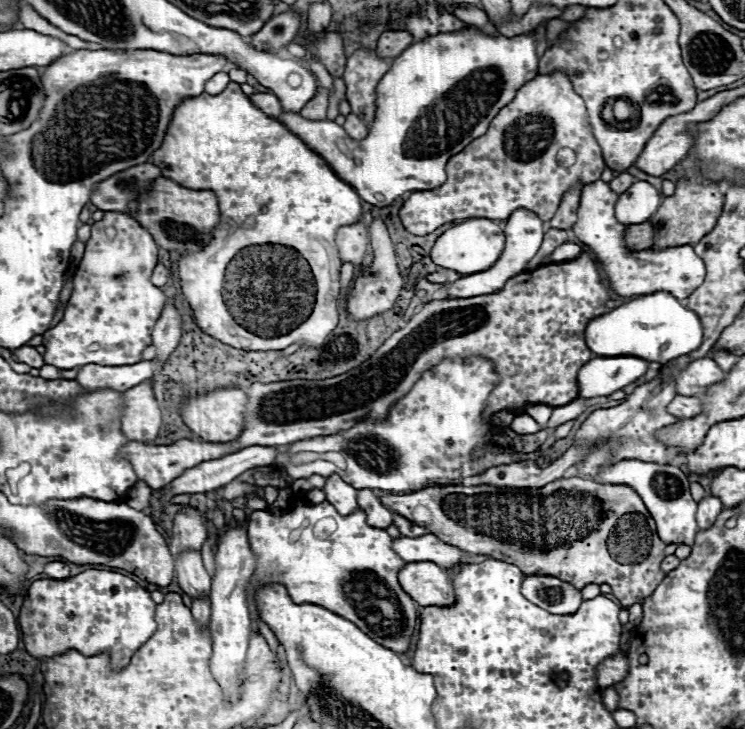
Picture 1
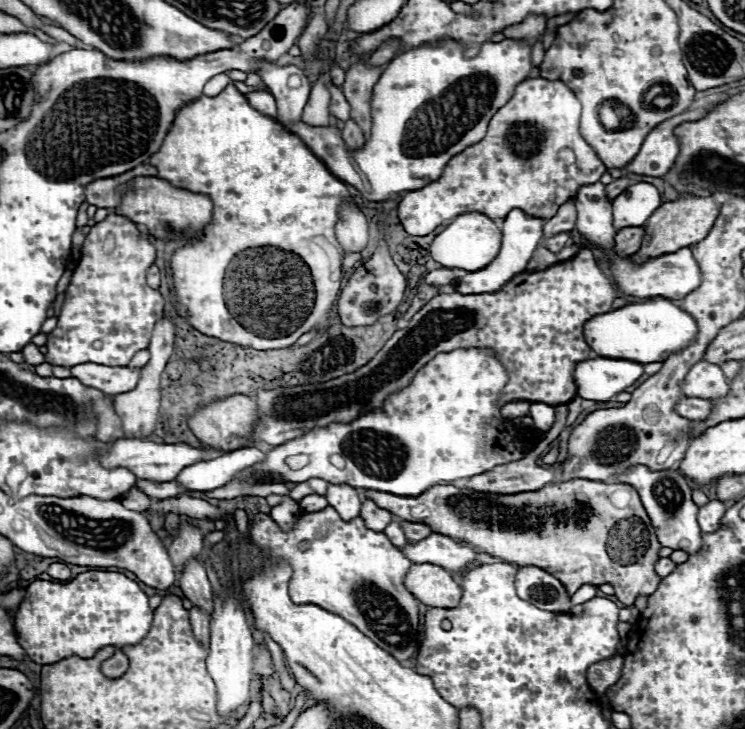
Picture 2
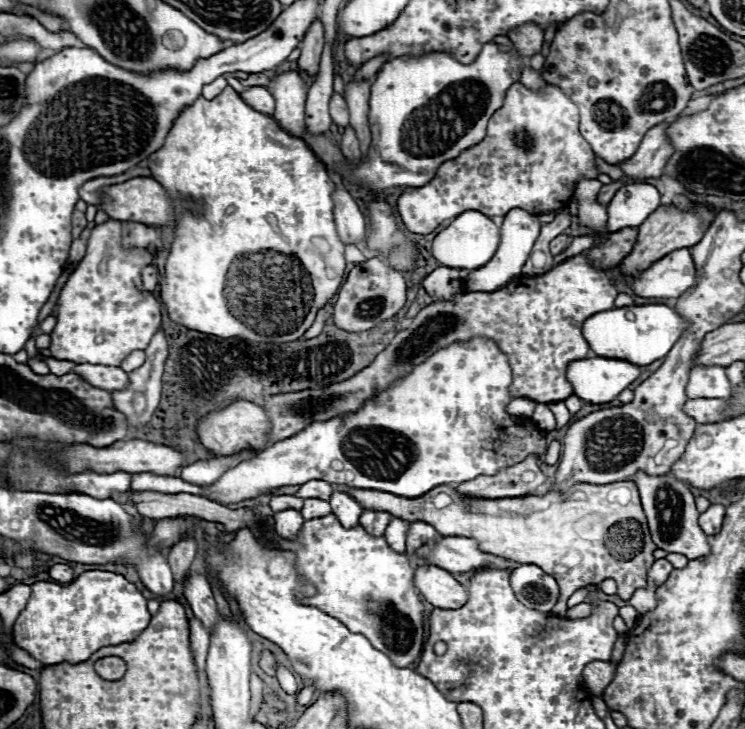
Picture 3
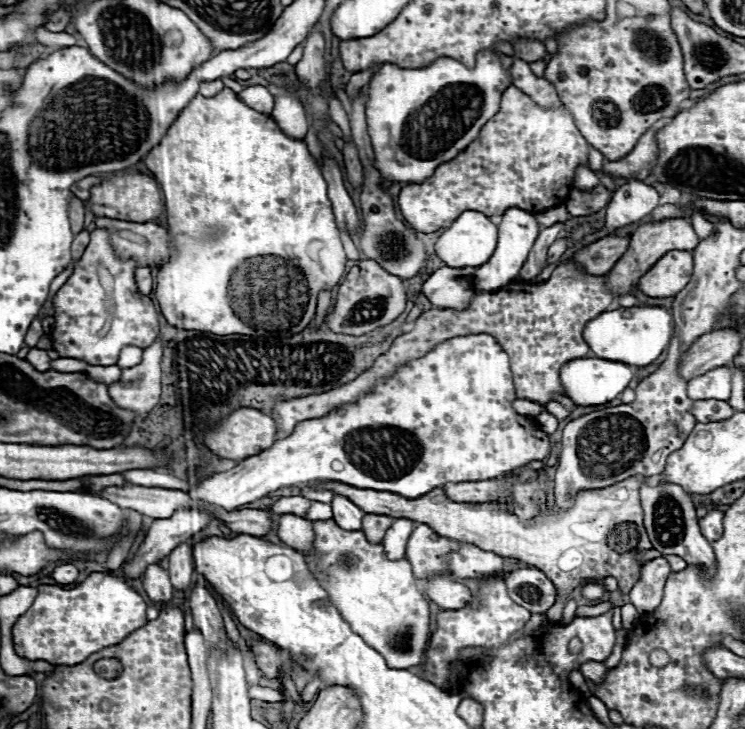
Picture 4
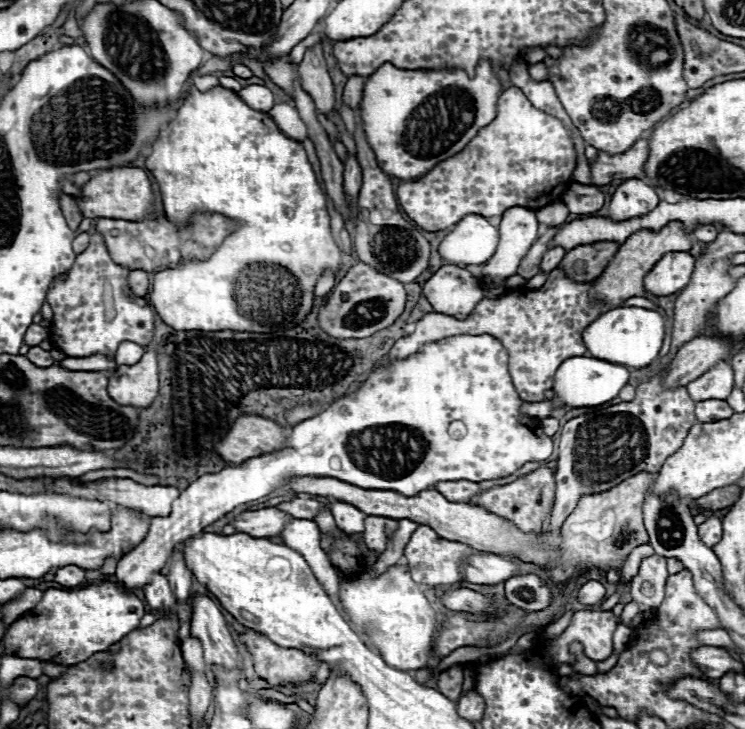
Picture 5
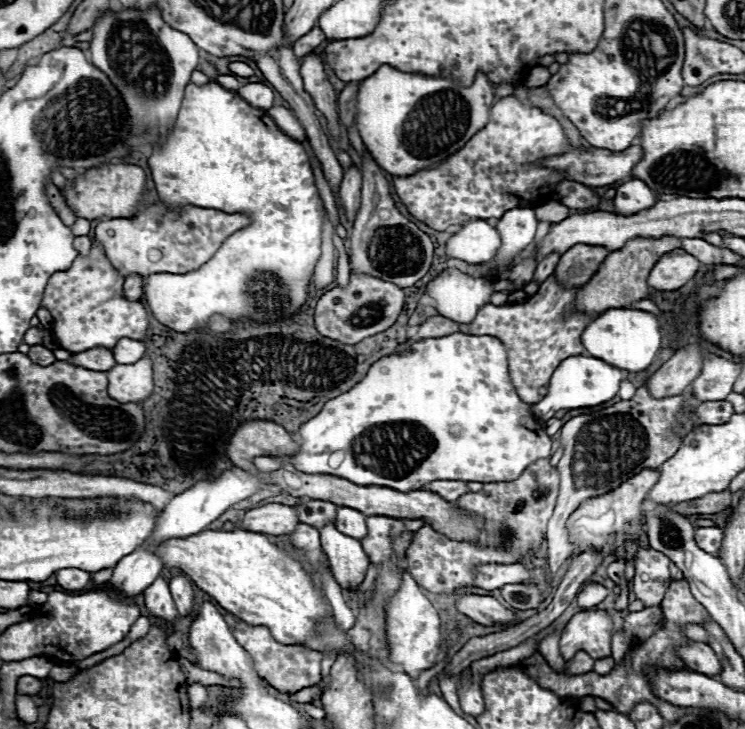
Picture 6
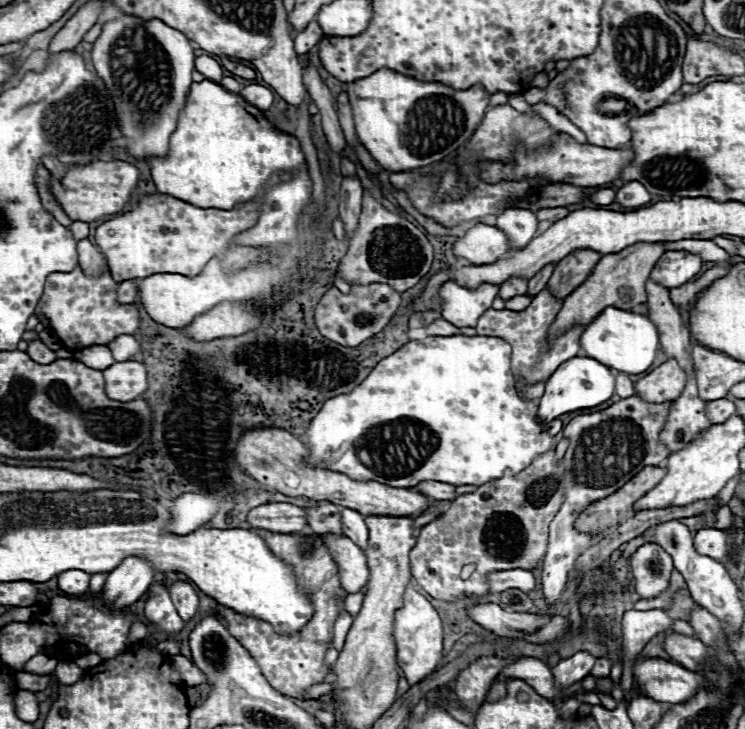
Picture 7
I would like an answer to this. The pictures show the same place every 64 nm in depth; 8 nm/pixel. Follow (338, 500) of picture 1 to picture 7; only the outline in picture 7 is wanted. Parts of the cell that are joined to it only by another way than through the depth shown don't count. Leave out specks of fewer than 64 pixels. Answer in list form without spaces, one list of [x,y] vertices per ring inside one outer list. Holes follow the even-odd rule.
[[[352,508],[342,510],[342,534],[352,538],[362,550],[368,544],[368,528],[364,524],[364,516]]]

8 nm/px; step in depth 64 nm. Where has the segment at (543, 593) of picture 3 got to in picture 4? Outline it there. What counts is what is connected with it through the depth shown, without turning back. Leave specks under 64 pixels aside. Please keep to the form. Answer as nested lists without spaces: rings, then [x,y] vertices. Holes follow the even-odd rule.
[[[534,566],[508,572],[506,586],[508,586],[510,598],[516,604],[536,614],[544,614],[554,604],[554,598],[556,598],[556,588],[550,582],[550,578]]]

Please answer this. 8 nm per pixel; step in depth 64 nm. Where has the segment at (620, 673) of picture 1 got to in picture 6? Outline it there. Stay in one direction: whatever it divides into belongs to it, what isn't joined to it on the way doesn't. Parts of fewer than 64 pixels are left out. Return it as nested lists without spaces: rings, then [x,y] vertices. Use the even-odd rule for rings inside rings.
[[[580,650],[572,660],[566,662],[564,674],[576,676],[576,674],[588,674],[588,672],[592,672],[592,670],[594,670],[594,660],[592,660],[586,652]]]

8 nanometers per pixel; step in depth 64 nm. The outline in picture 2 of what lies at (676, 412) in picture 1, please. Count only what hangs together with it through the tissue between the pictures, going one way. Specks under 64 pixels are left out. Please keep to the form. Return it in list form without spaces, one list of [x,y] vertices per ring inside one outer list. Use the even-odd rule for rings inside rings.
[[[682,398],[682,402],[678,402],[674,410],[688,420],[704,420],[712,410],[712,402],[704,398]]]

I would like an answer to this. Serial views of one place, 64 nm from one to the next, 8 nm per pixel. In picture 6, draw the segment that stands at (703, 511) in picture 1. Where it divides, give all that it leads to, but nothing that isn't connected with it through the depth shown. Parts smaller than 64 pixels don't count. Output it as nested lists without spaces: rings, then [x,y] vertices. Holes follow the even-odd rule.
[[[720,526],[696,528],[696,542],[702,550],[718,556],[718,550],[720,550],[720,544],[722,544],[722,528]]]

